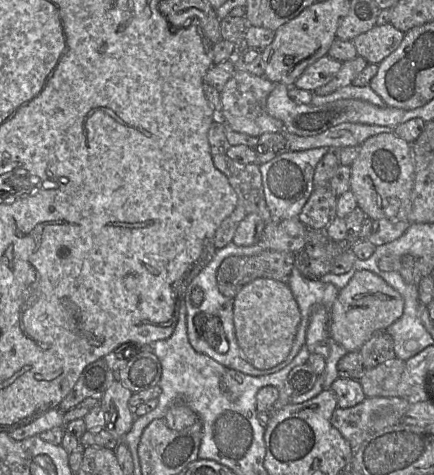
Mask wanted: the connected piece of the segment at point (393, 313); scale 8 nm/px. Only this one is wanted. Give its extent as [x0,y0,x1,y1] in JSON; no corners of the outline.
[332,270,404,352]

